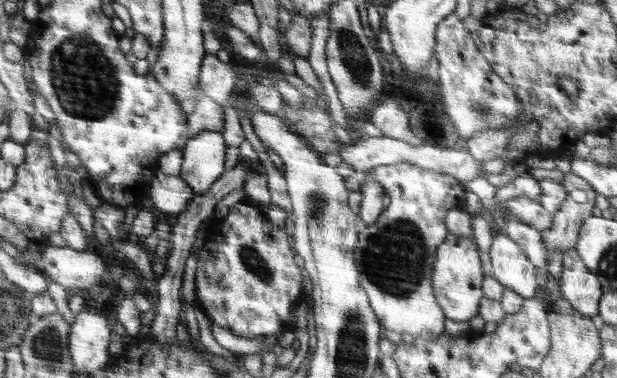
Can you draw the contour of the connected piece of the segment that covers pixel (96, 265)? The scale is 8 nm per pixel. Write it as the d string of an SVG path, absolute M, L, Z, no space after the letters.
M45 244L38 267L50 281L55 281L65 288L76 287L79 291L88 291L98 290L106 265L104 252Z

